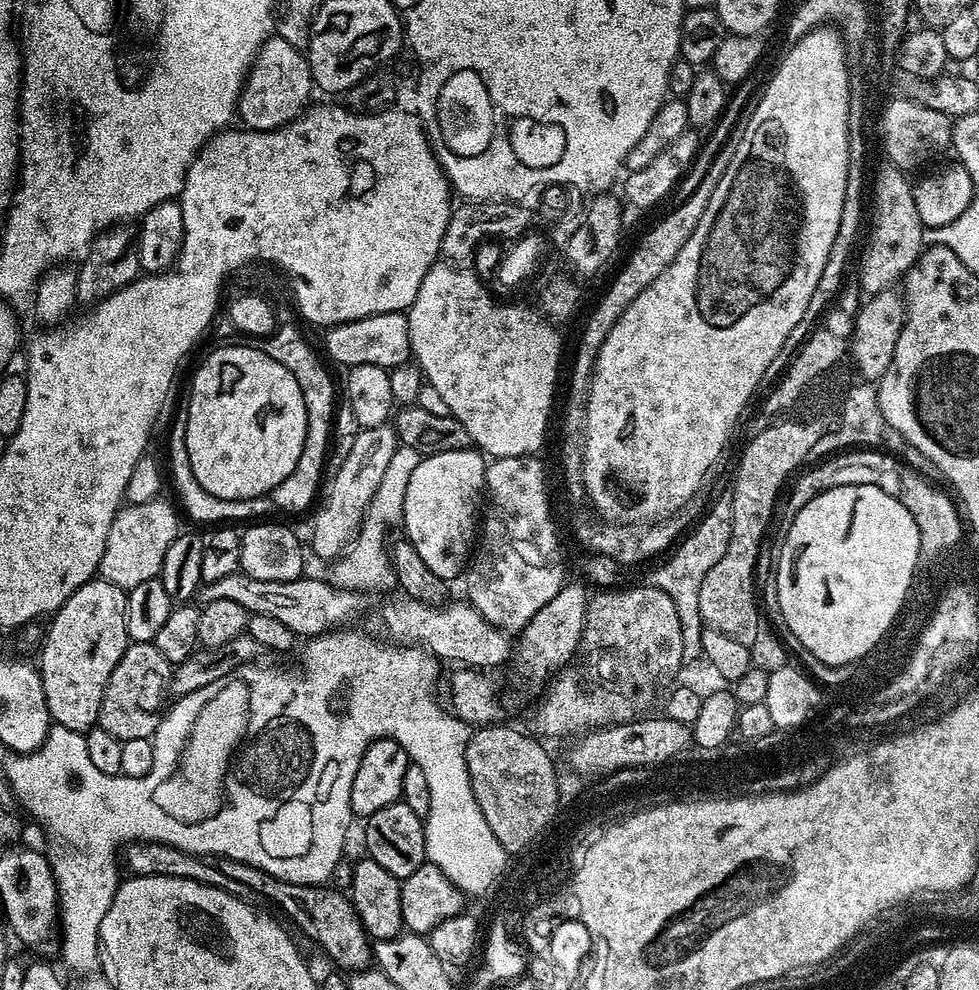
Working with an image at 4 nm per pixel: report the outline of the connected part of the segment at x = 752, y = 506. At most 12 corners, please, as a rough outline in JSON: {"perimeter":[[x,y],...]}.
{"perimeter":[[810,422],[755,433],[738,458],[732,545],[699,619],[747,646],[756,559],[780,487],[812,456]]}

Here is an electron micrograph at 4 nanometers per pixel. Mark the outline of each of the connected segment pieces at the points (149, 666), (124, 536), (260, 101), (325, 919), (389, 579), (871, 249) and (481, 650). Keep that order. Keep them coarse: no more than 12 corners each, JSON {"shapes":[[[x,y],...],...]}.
{"shapes":[[[129,643],[106,682],[98,727],[122,742],[155,736],[166,658]],[[164,498],[121,507],[99,575],[125,590],[161,575],[181,532]],[[273,34],[236,103],[239,123],[275,132],[309,107],[307,55]],[[221,859],[225,881],[280,908],[351,974],[370,937],[351,899]],[[397,447],[359,536],[331,561],[336,587],[393,587],[384,544],[403,521],[406,485],[422,454]],[[890,163],[870,180],[861,293],[889,291],[926,247],[913,181]],[[392,600],[387,639],[473,670],[507,665],[514,640],[467,602]]]}

